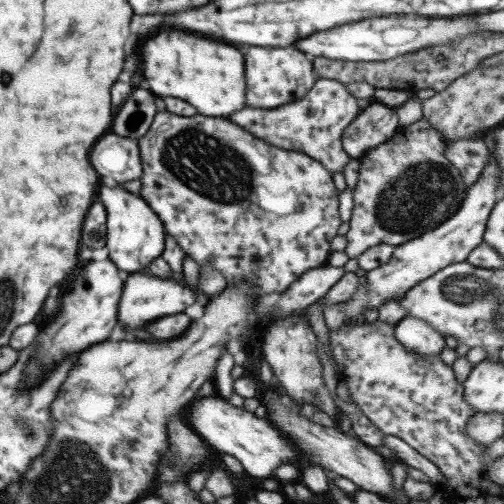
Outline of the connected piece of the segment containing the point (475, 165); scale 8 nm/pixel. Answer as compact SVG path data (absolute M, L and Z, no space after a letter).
M468 137L448 141L446 158L458 168L467 187L475 184L490 160L490 150L480 138Z

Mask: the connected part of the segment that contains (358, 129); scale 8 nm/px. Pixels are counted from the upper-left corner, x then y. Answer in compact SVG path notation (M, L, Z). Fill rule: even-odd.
M374 101L344 128L342 134L344 152L351 157L359 158L368 149L388 141L398 127L400 122L396 108Z

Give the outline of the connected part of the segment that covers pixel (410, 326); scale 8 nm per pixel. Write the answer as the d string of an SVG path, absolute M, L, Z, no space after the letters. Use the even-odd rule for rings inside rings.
M405 317L394 326L396 340L416 354L432 356L440 354L446 347L445 337L424 320Z

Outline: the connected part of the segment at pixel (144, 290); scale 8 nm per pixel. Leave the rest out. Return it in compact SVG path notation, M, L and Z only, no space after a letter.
M132 274L126 282L124 282L124 292L120 298L120 306L118 306L118 326L126 332L126 330L138 330L146 324L150 324L152 320L170 316L170 314L178 314L184 312L190 304L196 302L196 296L190 288L182 286L182 282L172 280L160 280L154 276L146 276L144 274Z

